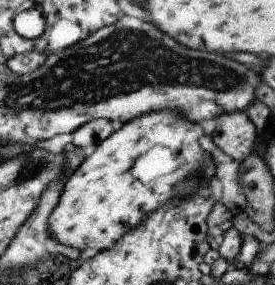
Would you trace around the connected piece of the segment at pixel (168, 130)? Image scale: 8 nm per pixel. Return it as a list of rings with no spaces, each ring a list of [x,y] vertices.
[[[172,109],[150,113],[123,125],[105,139],[90,157],[85,157],[65,181],[65,191],[50,215],[51,237],[78,251],[95,249],[97,253],[105,252],[162,205],[196,195],[217,175],[217,164],[212,153],[200,143],[204,135],[206,131],[202,125],[192,123],[180,111]]]

